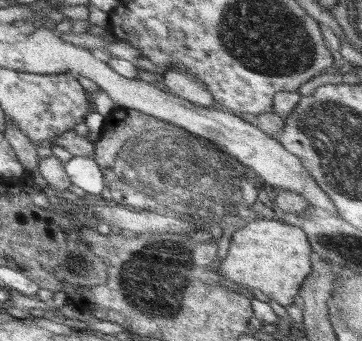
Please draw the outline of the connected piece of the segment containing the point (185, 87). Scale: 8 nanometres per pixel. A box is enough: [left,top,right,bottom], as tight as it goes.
[162,69,214,107]

